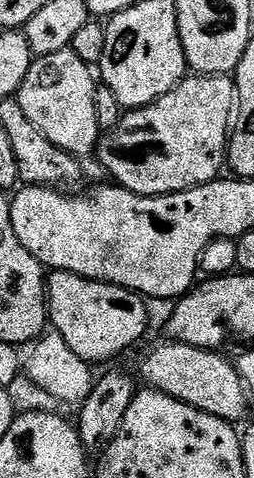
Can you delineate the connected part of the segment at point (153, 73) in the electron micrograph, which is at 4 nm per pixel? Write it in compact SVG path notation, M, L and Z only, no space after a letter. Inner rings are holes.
M179 30L174 32L170 41L166 41L166 37L158 37L154 45L146 45L146 53L138 53L138 49L134 49L134 65L122 65L122 41L118 41L118 45L114 45L114 41L104 43L104 49L114 49L114 53L104 53L100 66L101 80L114 93L123 110L143 109L151 105L158 97L172 91L172 87L179 85L182 78L187 76L186 52L182 45L174 49L174 41L180 41ZM114 57L118 57L118 61L114 61ZM138 57L150 57L150 69L146 69L146 65L138 65Z

